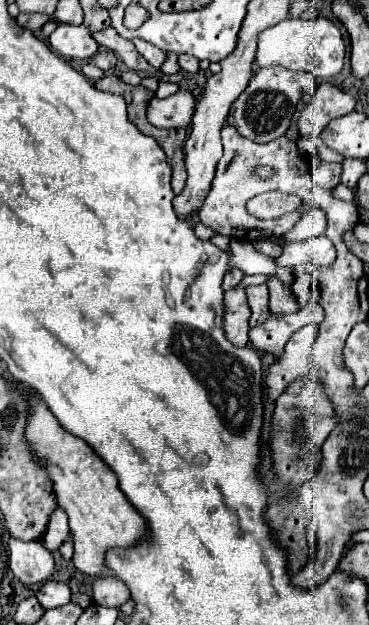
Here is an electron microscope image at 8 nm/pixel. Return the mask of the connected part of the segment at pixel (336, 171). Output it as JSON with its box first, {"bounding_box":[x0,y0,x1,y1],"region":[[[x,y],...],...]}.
{"bounding_box":[315,162,343,188],"region":[[[321,162],[317,168],[315,168],[315,182],[325,186],[325,188],[335,188],[339,184],[339,178],[341,178],[341,172],[343,172],[343,166],[341,164],[331,164],[331,162]]]}

